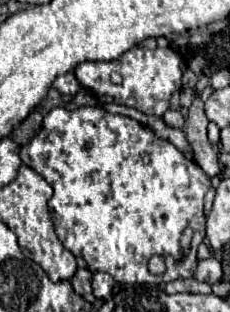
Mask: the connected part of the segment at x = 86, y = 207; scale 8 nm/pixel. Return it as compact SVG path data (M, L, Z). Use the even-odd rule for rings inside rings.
M55 107L45 115L41 133L29 145L21 147L21 159L53 187L55 193L49 201L49 213L57 237L65 249L87 261L89 271L105 271L119 283L140 285L159 285L193 277L197 267L197 247L205 239L203 197L211 187L211 179L197 163L185 159L177 147L159 139L149 127L99 107ZM187 227L193 229L191 251L177 263L181 257L179 237ZM153 255L163 257L167 265L163 275L151 275L147 271L147 261Z

